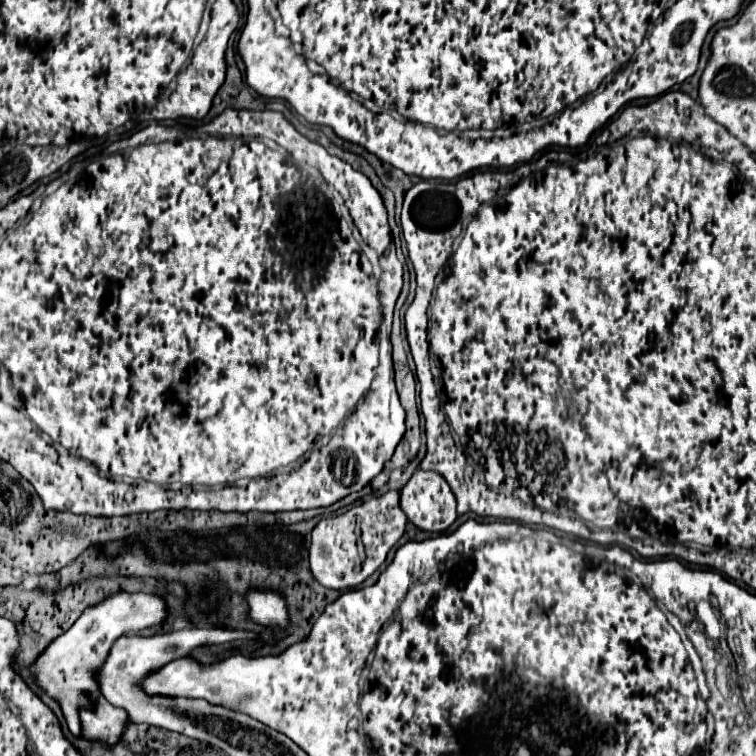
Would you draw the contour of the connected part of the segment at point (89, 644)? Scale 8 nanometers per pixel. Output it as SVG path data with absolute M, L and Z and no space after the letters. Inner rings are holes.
M118 591L104 601L90 605L78 621L60 637L54 639L46 653L36 661L34 675L36 683L54 699L60 701L60 707L64 711L68 729L72 735L80 735L80 709L94 707L96 699L100 697L100 685L98 685L98 673L102 665L108 659L108 653L116 639L122 635L136 634L142 629L150 629L156 625L162 625L168 617L168 605L164 603L162 595L152 593L128 593Z

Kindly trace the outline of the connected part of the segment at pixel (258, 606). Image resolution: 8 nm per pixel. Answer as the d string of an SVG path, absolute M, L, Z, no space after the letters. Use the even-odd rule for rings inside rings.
M248 591L246 595L250 605L250 617L256 623L286 627L288 625L288 609L280 595L272 591Z

